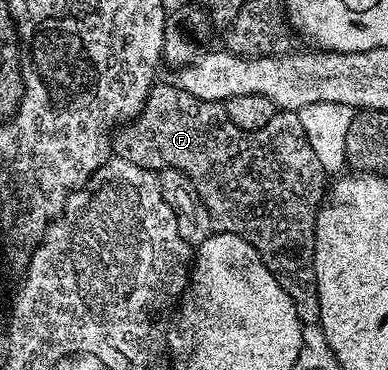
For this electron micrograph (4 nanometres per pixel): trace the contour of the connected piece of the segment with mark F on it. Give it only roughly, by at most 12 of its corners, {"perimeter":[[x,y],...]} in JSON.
{"perimeter":[[153,83],[115,155],[182,170],[319,324],[326,173],[299,112],[238,130]]}

